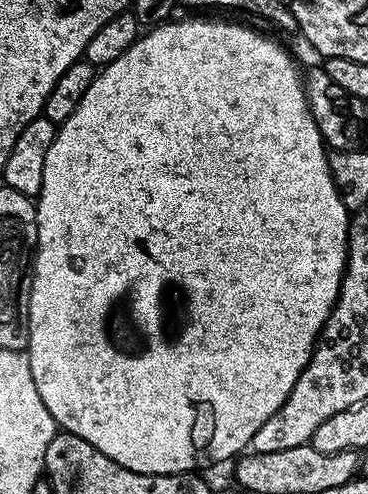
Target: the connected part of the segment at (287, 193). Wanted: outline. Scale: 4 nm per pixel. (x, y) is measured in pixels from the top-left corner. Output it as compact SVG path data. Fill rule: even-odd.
M178 19L150 28L146 34L135 40L134 45L125 49L125 53L121 53L117 61L108 63L96 74L93 85L89 85L89 90L86 91L85 97L81 97L77 109L73 109L73 113L64 123L58 124L53 145L49 145L49 153L45 157L45 181L41 181L41 189L35 203L37 241L31 273L29 341L26 353L29 357L29 369L33 369L33 382L37 384L37 393L41 393L45 409L53 413L56 424L63 431L81 437L81 441L89 441L89 445L93 445L93 449L101 449L101 453L105 453L109 461L117 461L117 465L133 469L133 473L146 475L172 475L182 471L199 473L204 470L202 467L211 467L214 463L225 462L226 459L234 460L250 448L253 433L257 433L257 429L261 429L261 425L265 425L265 421L269 421L269 417L273 417L273 413L277 413L277 409L285 405L305 365L309 365L319 335L339 299L341 281L347 268L347 234L352 220L343 204L343 194L339 192L339 187L331 176L329 148L323 141L322 133L317 129L317 121L307 100L305 79L301 71L299 75L299 67L295 64L294 57L277 40L270 39L269 36L262 35L243 23L226 23L223 19Z

